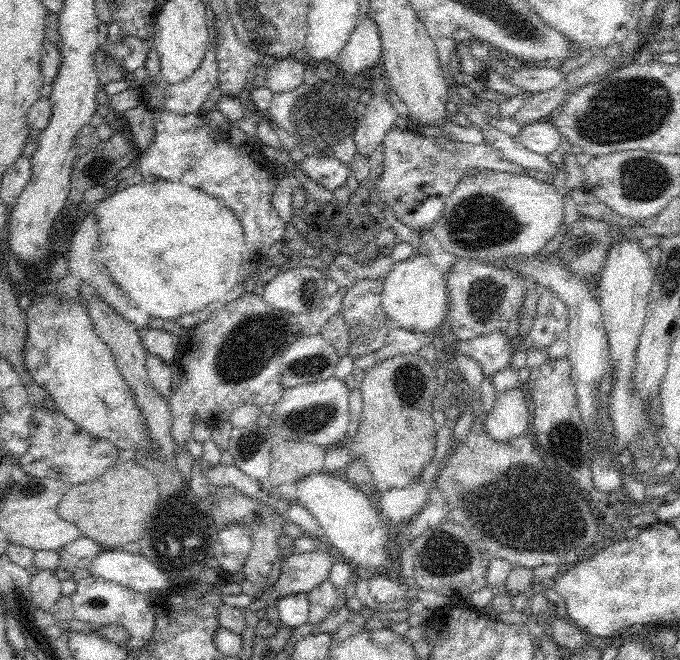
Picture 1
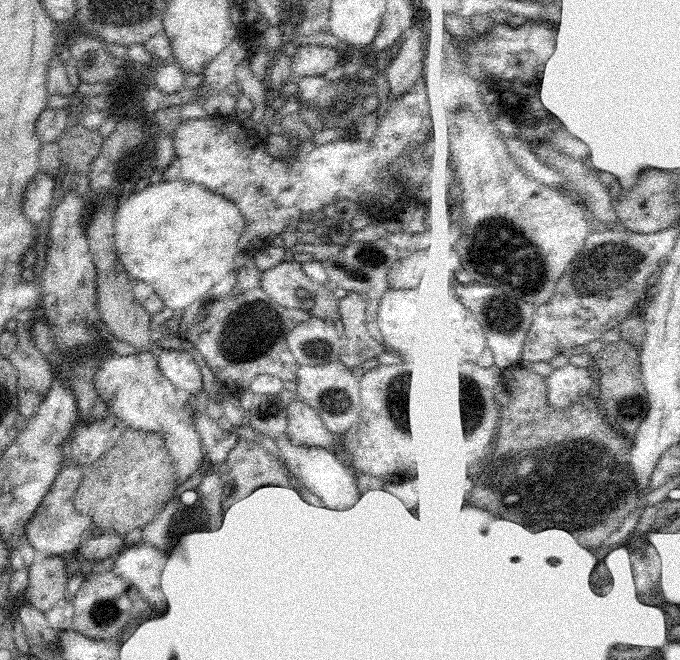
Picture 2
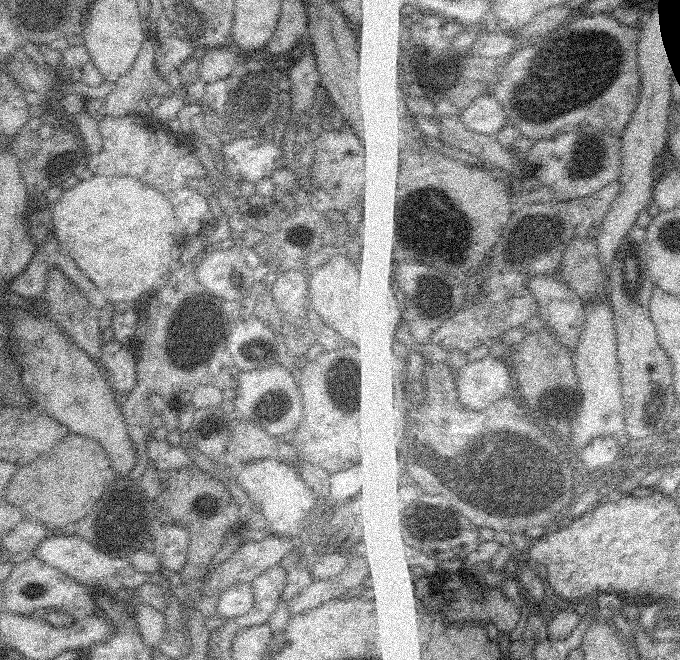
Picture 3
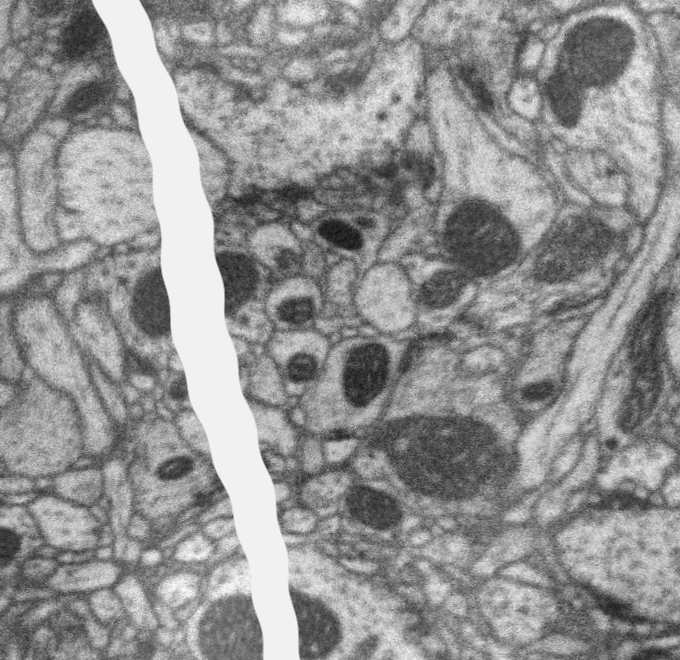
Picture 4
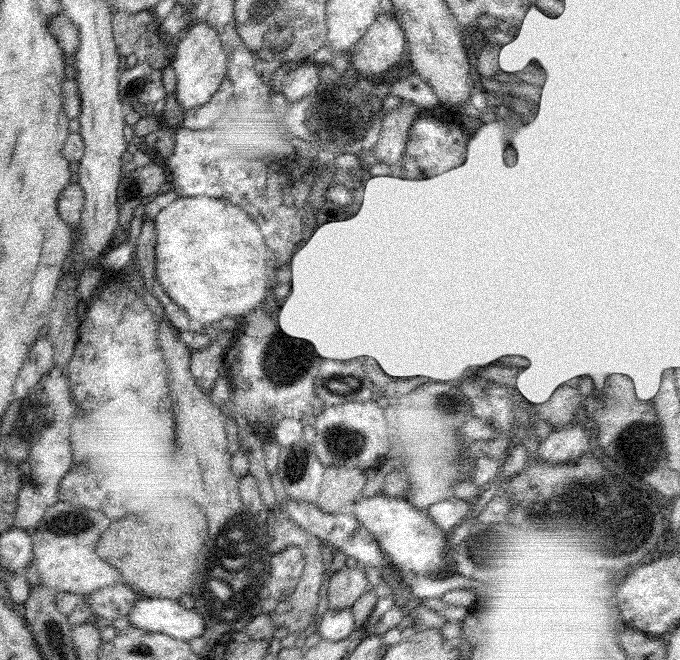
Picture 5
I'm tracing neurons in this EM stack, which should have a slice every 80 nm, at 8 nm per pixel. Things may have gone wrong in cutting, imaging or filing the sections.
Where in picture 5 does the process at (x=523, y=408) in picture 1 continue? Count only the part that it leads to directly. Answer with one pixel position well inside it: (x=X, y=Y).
(x=564, y=446)

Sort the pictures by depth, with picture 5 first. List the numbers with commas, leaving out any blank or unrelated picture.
5, 1, 3, 2, 4

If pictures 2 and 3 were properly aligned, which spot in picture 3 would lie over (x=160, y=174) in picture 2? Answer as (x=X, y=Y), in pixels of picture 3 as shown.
(x=96, y=167)

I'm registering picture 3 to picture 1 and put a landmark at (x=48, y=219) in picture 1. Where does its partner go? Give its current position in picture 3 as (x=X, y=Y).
(x=12, y=220)

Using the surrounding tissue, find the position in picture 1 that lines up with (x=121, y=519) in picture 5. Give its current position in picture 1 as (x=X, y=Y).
(x=79, y=489)

